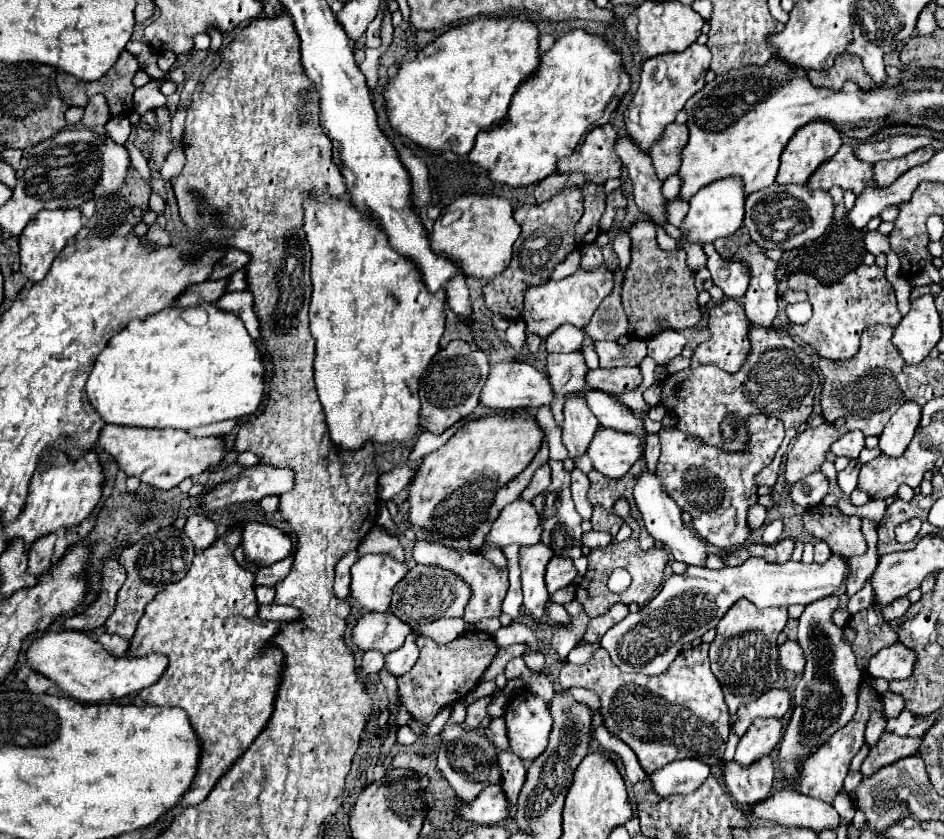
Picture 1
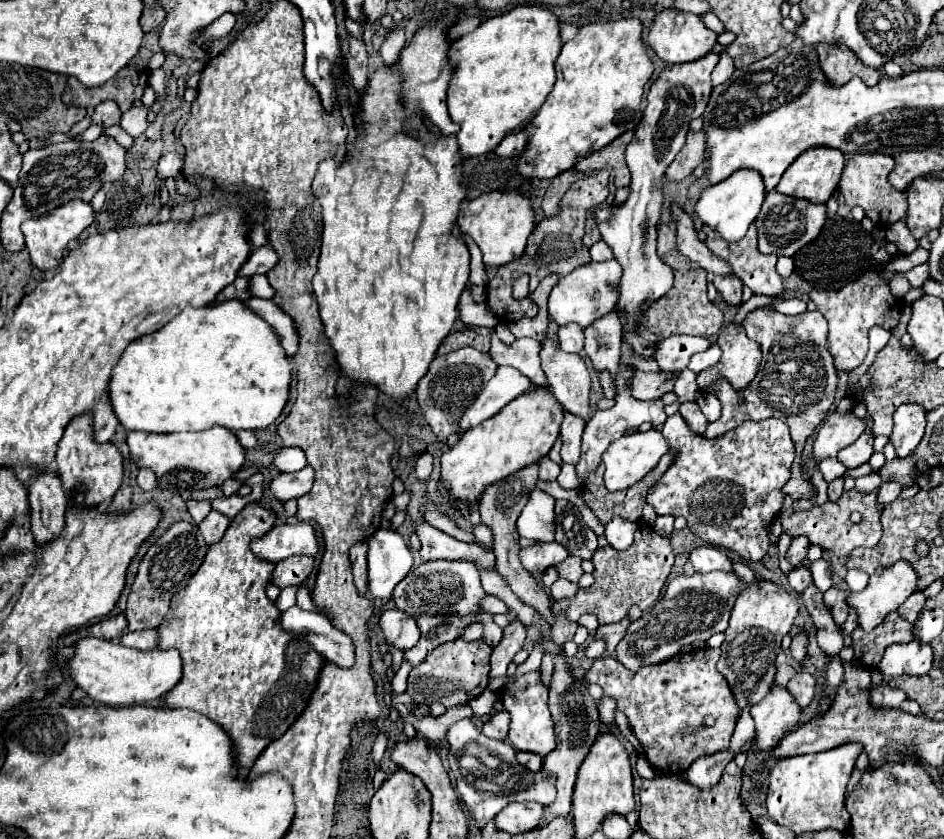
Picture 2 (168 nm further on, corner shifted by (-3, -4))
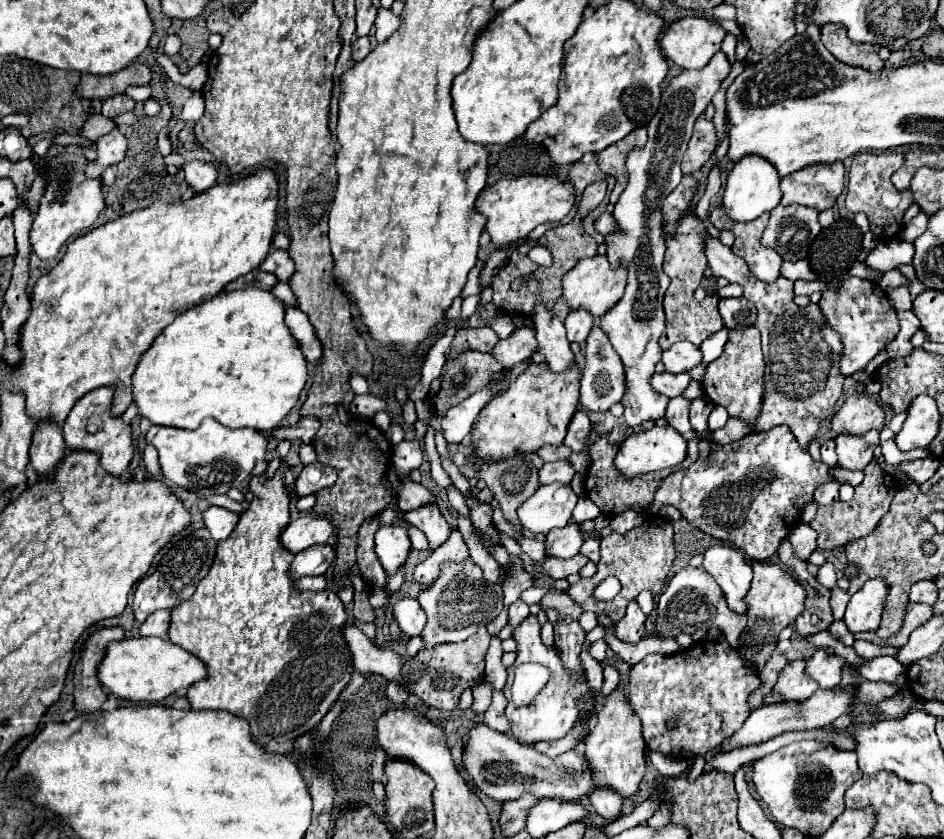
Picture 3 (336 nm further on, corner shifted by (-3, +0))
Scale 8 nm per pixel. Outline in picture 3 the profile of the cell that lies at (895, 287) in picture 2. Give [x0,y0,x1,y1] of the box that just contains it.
[890,286,912,310]

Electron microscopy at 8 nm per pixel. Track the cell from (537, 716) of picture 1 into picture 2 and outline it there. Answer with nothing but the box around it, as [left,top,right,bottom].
[500,674,556,756]

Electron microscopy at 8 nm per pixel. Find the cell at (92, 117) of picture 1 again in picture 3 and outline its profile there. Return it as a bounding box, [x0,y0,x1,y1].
[102,94,136,118]

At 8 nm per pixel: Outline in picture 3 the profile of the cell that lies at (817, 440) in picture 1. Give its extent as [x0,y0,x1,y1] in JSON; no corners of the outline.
[832,394,886,436]

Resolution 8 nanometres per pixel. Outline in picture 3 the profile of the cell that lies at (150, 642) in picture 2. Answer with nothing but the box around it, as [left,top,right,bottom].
[140,610,170,638]

